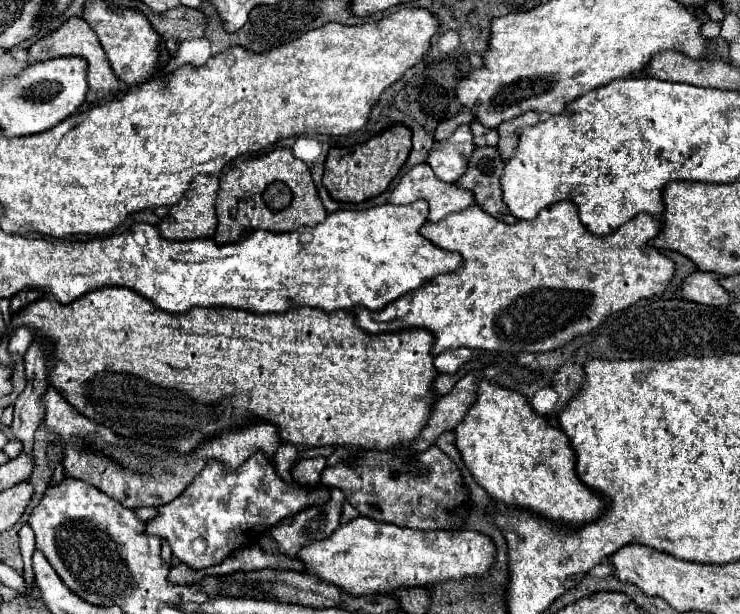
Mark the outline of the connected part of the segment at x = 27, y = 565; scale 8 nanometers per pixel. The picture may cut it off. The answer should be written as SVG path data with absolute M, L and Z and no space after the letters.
M29 524L23 525L18 534L19 545L24 562L24 577L30 585L34 580L31 557L35 550L35 534Z

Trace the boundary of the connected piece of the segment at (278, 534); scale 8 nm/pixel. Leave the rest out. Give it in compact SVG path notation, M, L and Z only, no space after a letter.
M332 488L330 500L324 506L306 508L296 516L288 516L288 520L282 520L280 524L276 524L276 528L270 528L268 534L276 542L278 552L294 558L304 544L330 536L340 526L342 504L344 494Z

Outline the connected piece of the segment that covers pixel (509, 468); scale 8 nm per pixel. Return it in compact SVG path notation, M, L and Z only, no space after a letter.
M480 380L474 404L452 432L464 466L502 504L530 508L548 520L572 526L586 524L602 512L604 500L576 476L576 456L566 434L540 416L520 392Z

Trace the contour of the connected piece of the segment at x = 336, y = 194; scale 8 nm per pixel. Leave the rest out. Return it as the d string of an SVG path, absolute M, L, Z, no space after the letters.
M396 124L364 144L356 144L352 148L330 148L322 178L330 196L338 202L364 202L384 192L388 184L396 178L398 170L402 168L402 164L410 154L412 148L410 136L412 132L408 126Z

